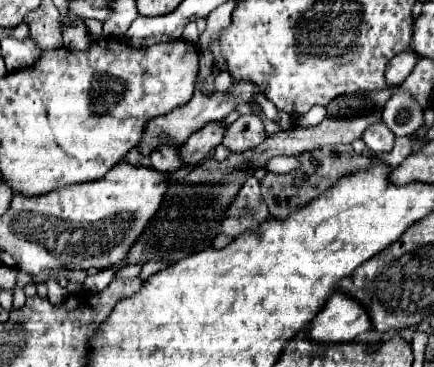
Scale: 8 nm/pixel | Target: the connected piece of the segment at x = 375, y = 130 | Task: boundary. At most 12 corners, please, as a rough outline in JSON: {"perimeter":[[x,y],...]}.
{"perimeter":[[383,122],[363,132],[363,142],[375,152],[391,152],[393,134]]}

